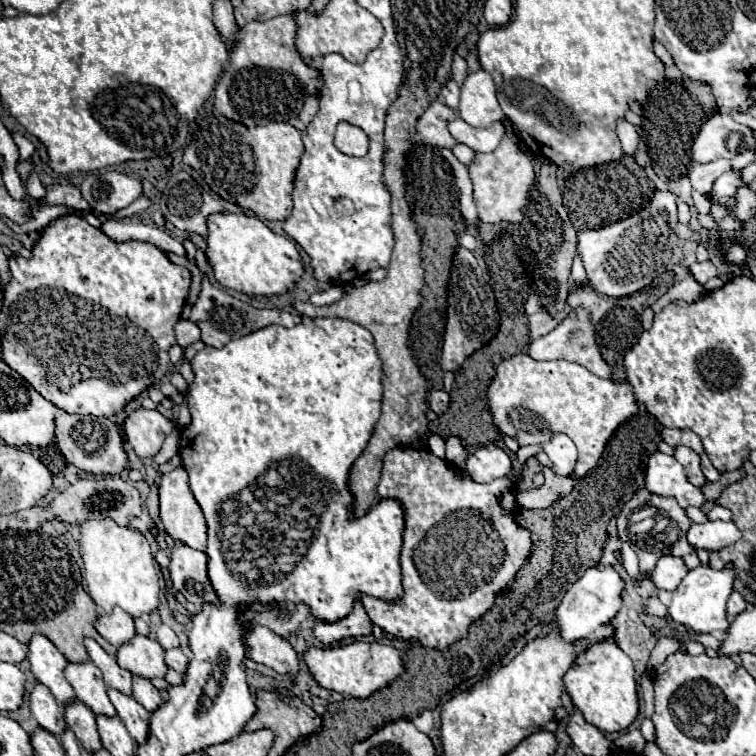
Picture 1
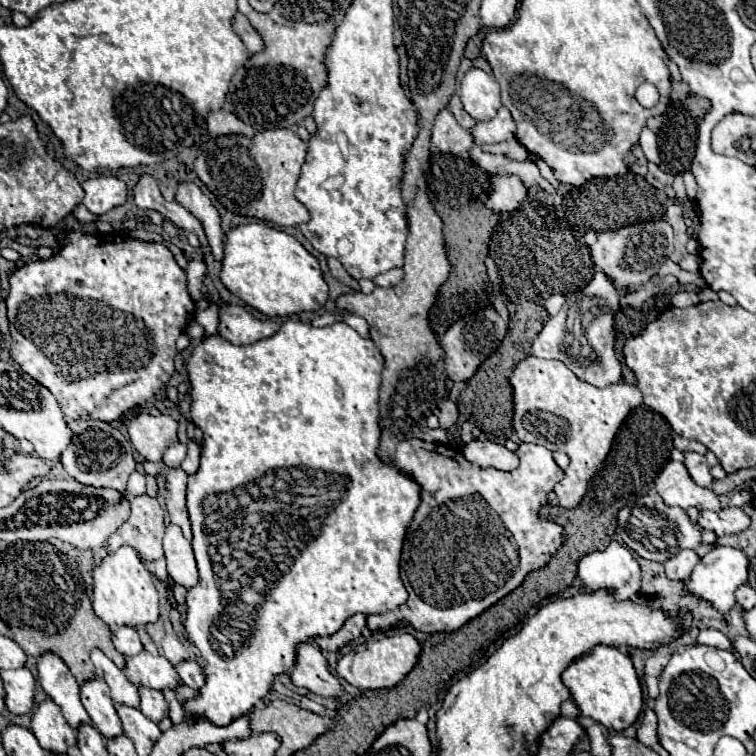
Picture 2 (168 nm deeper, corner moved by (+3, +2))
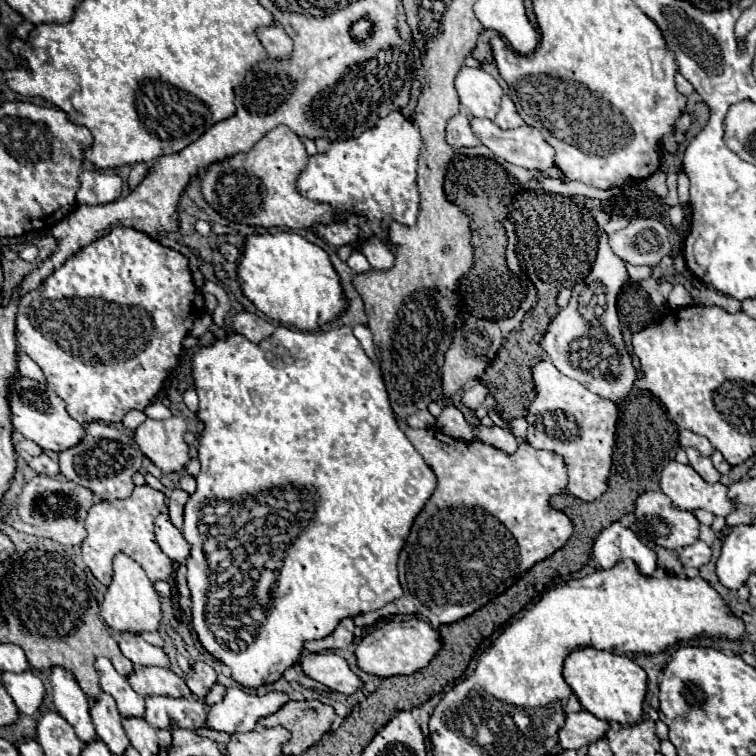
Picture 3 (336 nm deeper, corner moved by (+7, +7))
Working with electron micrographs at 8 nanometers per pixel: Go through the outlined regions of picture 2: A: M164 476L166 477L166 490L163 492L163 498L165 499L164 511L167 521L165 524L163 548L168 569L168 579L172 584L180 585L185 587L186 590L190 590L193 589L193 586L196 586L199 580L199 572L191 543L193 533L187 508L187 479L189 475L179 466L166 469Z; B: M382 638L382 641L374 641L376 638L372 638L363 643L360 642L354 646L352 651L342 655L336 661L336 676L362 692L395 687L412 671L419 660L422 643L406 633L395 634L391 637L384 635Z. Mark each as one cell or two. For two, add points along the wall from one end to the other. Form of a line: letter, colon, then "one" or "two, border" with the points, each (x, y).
A: two, border (167, 521), (174, 523), (190, 540)
B: one

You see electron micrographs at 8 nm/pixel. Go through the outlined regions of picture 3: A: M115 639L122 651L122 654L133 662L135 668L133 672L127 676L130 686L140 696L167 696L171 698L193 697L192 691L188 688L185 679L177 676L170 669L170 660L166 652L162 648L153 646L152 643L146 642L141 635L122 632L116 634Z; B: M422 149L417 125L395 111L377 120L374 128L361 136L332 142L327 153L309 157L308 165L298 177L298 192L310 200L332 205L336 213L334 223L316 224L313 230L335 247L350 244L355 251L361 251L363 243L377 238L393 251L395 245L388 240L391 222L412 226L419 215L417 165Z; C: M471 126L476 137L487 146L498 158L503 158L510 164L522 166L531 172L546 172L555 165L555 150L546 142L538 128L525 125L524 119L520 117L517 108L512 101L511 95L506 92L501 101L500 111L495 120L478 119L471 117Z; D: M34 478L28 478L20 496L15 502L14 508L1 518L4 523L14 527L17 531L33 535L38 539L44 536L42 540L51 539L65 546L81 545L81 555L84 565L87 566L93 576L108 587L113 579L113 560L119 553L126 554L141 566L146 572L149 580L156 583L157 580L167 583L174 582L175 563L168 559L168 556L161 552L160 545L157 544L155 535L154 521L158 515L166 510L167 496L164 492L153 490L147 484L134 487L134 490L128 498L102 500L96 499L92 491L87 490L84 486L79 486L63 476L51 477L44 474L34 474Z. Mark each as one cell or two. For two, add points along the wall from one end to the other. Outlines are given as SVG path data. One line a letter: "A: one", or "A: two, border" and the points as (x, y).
A: two, border (135, 666), (156, 665), (168, 667)
B: one
C: two, border (493, 121), (504, 129), (525, 125)
D: two, border (98, 502), (95, 502), (87, 510), (84, 520), (86, 534), (81, 544)

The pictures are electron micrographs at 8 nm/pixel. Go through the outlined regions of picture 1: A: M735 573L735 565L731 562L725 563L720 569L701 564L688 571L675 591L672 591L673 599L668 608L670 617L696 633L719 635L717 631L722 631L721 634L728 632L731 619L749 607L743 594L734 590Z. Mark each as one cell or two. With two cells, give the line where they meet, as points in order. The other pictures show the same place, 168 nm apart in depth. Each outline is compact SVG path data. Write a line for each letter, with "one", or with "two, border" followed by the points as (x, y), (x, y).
A: two, border (733, 589), (726, 603), (726, 612), (730, 619)

